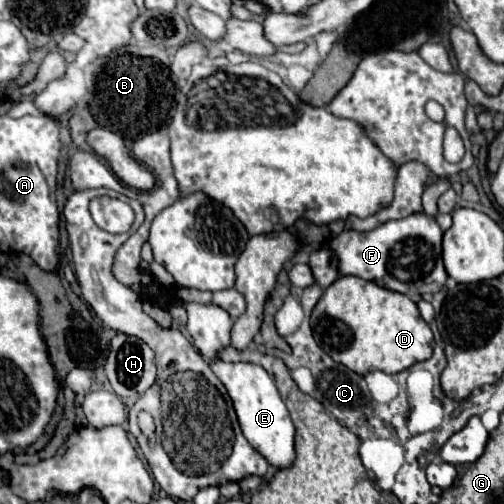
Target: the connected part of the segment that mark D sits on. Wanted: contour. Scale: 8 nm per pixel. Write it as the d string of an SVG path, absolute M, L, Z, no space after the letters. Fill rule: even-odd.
M338 277L338 281L334 281L324 291L318 305L314 307L310 325L312 325L318 345L324 351L328 351L330 355L334 355L334 359L338 359L342 365L356 371L358 375L366 375L370 371L384 371L384 373L392 375L392 373L400 373L400 371L408 369L414 363L420 363L420 361L426 361L432 357L434 337L432 337L428 323L420 317L416 303L402 293L388 291L388 289L378 287L376 283L364 281L360 277Z

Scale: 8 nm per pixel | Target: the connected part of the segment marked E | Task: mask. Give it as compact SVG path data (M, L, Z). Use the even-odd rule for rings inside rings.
M210 363L210 369L228 389L242 433L248 439L248 443L256 451L260 451L270 465L278 469L290 467L290 463L294 461L294 425L268 373L254 363Z

